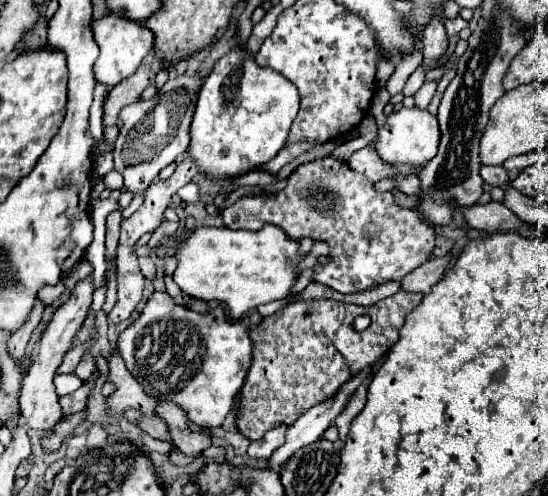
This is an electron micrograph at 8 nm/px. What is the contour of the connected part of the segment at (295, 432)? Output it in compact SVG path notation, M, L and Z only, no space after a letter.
M373 368L361 370L341 390L337 390L337 394L333 398L327 398L327 402L313 406L295 424L291 424L285 432L285 444L279 450L275 450L275 454L269 458L267 468L281 466L283 462L287 462L287 458L291 458L291 454L295 454L295 450L299 450L299 448L303 448L315 440L321 440L323 432L333 424L333 420L347 406L349 396L359 388L359 384L365 378L371 376L371 372L373 372Z

